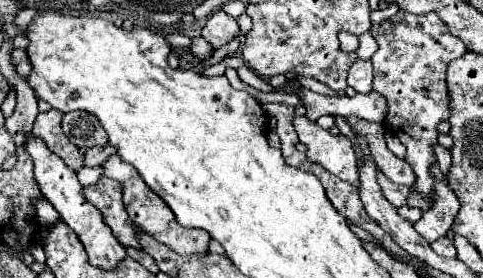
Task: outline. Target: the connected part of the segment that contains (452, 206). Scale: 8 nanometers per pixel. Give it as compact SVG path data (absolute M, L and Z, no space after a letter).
M438 164L430 166L430 174L432 174L432 178L440 178L440 202L436 200L434 206L414 224L414 228L418 230L418 234L422 238L426 238L426 242L434 242L434 240L446 236L454 222L454 216L458 214L458 208L460 208L458 198L446 186Z

